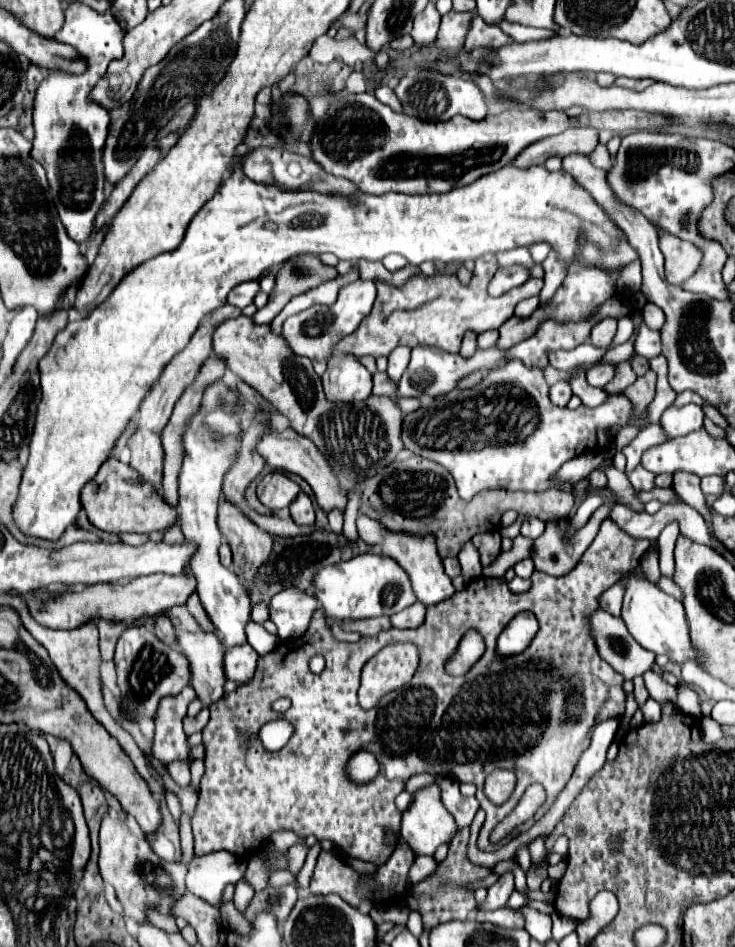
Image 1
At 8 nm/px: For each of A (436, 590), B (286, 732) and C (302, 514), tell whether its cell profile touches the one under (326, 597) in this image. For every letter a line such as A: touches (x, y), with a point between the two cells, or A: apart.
A: touches (402, 570)
B: apart
C: apart

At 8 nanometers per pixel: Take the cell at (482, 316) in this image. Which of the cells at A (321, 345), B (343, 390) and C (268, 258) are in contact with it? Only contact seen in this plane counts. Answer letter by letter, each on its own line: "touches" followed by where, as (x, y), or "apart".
A: touches (361, 320)
B: touches (346, 353)
C: touches (485, 254)

